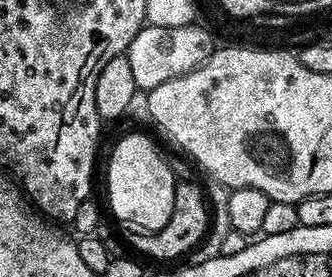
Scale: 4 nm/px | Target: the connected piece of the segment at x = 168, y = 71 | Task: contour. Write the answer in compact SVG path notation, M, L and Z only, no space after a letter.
M196 22L182 27L146 25L139 33L135 33L127 54L138 92L148 93L163 85L163 81L183 77L197 67L202 67L213 56L215 42L213 43L212 33L205 27L197 26Z

